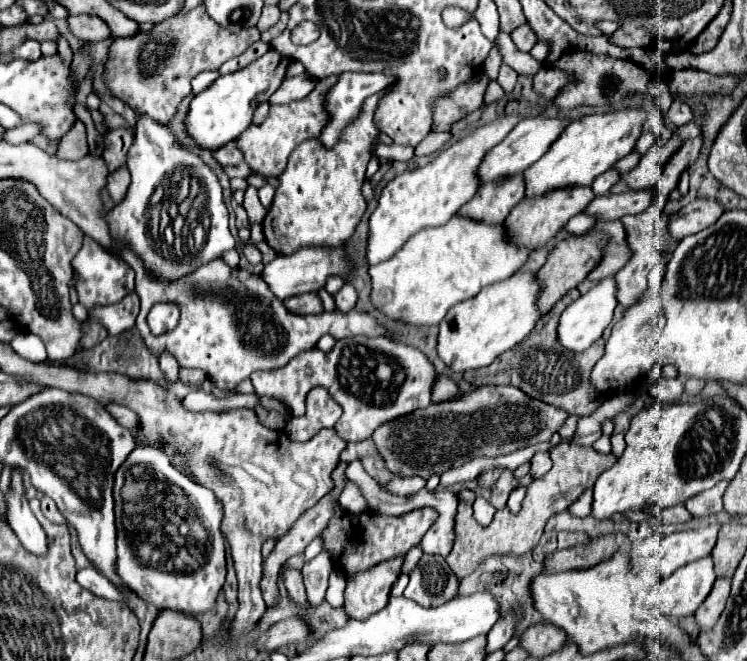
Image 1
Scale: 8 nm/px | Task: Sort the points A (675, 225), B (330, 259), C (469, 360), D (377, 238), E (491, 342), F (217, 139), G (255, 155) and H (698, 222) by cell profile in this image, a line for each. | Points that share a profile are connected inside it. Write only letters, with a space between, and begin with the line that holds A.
A H
B
C E
D
F
G

